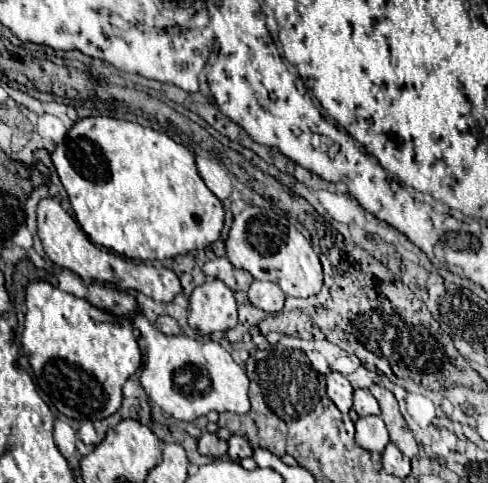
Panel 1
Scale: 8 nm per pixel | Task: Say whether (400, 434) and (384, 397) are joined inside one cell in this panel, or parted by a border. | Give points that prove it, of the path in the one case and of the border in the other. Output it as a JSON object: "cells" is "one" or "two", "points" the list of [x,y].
{"cells":"one","points":[[395,414]]}

